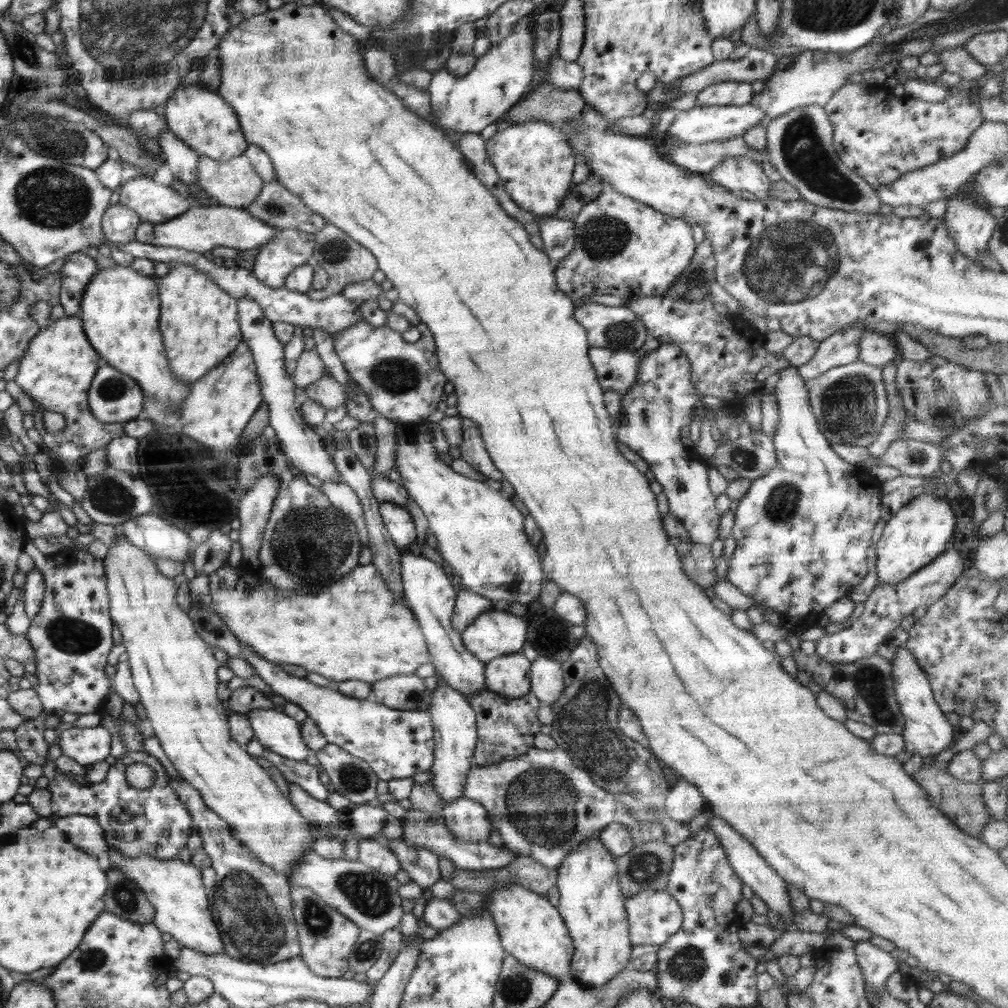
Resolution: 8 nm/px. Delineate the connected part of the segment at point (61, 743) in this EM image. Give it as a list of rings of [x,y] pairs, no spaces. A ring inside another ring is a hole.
[[[101,724],[90,728],[71,728],[59,732],[56,744],[61,748],[62,755],[76,759],[78,764],[91,766],[96,762],[102,762],[110,756],[110,744],[112,744],[112,733]]]

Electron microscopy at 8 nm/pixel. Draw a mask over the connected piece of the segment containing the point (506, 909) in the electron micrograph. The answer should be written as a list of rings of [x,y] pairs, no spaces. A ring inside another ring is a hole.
[[[511,885],[504,889],[490,891],[488,911],[498,927],[502,948],[520,965],[532,971],[548,974],[558,982],[571,980],[571,963],[575,949],[572,937],[568,935],[568,927],[564,924],[557,907],[537,893],[526,891],[519,885]]]

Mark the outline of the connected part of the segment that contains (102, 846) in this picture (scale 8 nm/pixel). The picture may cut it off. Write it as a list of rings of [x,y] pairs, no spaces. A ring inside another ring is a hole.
[[[72,814],[61,817],[56,820],[54,827],[61,832],[66,832],[68,837],[72,838],[72,844],[80,844],[80,848],[96,856],[102,856],[110,848],[103,838],[103,829],[90,816]]]

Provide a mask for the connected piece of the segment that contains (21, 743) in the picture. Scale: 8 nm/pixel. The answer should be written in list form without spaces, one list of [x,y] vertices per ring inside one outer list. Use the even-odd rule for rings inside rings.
[[[36,717],[34,720],[26,719],[14,730],[17,751],[24,756],[26,762],[32,764],[46,764],[50,744],[44,739],[45,719]]]

